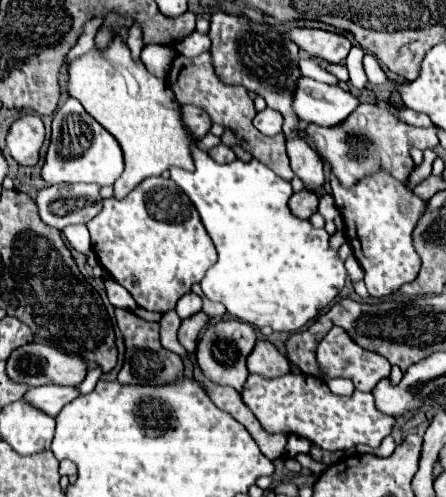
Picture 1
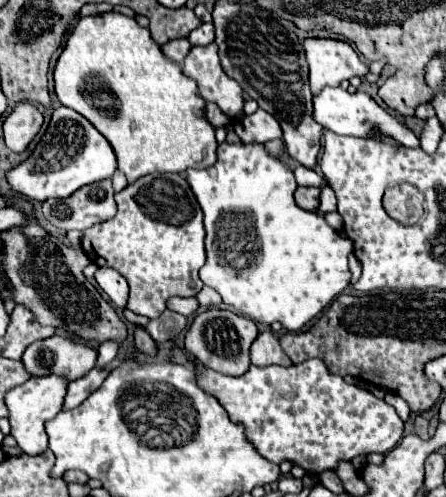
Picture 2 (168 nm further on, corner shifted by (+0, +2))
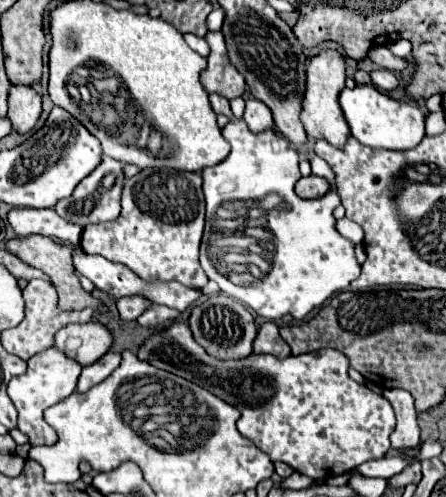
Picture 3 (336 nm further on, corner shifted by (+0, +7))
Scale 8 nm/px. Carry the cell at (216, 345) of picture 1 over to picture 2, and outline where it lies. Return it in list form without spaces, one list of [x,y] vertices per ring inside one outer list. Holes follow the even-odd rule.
[[[210,308],[198,314],[186,332],[186,352],[194,354],[206,368],[226,374],[242,376],[250,368],[250,346],[256,340],[256,324],[250,318],[238,316],[222,308]]]

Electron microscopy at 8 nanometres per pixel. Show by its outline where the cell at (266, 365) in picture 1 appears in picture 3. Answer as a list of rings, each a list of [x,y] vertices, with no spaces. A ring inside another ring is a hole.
[[[266,321],[260,325],[258,335],[254,339],[254,353],[270,353],[274,357],[288,357],[290,355],[290,347],[288,343],[280,337],[276,323]]]

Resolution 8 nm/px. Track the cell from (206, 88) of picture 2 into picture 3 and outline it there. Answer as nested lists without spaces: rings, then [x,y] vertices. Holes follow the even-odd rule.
[[[210,31],[206,35],[206,41],[212,49],[208,57],[208,67],[202,73],[202,83],[208,93],[218,93],[226,99],[242,97],[244,93],[244,75],[230,63],[224,35],[220,31]]]

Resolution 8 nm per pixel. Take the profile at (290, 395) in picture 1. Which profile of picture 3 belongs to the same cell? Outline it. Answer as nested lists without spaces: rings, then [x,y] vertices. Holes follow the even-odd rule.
[[[174,321],[170,327],[152,333],[136,351],[138,359],[148,361],[150,365],[170,371],[178,377],[184,377],[226,403],[240,409],[242,417],[238,419],[238,431],[248,437],[258,449],[262,449],[274,463],[288,463],[294,471],[308,475],[312,479],[326,479],[332,475],[342,475],[354,467],[380,459],[390,449],[390,433],[394,431],[396,419],[392,405],[382,395],[374,393],[366,385],[360,385],[348,375],[348,359],[336,349],[318,349],[304,355],[290,355],[286,359],[276,359],[272,355],[248,355],[244,359],[222,361],[210,357],[194,339],[188,323]]]

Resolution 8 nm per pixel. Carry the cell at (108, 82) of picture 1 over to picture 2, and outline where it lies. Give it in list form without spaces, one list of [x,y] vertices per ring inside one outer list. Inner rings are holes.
[[[118,12],[82,18],[66,40],[66,46],[56,62],[54,90],[64,106],[78,110],[108,138],[118,158],[118,170],[126,176],[128,184],[136,182],[146,174],[184,172],[186,168],[208,168],[216,162],[218,142],[214,138],[214,128],[204,118],[204,102],[200,96],[196,96],[196,84],[180,72],[178,64],[164,58],[160,46],[150,38],[150,30],[138,26],[134,18]],[[88,82],[98,82],[102,88],[106,88],[116,100],[118,108],[112,112],[112,108],[104,110],[94,106],[92,94],[88,94],[84,86]]]

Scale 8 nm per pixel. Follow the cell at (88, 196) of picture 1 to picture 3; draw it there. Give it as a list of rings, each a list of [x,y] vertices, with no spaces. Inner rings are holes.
[[[104,155],[100,165],[88,177],[84,177],[84,181],[80,181],[80,185],[76,185],[72,197],[58,201],[54,211],[60,217],[64,217],[66,221],[78,223],[82,227],[86,227],[88,223],[104,223],[104,221],[116,219],[120,213],[120,195],[122,195],[122,187],[126,181],[122,169],[124,169],[124,163]]]

